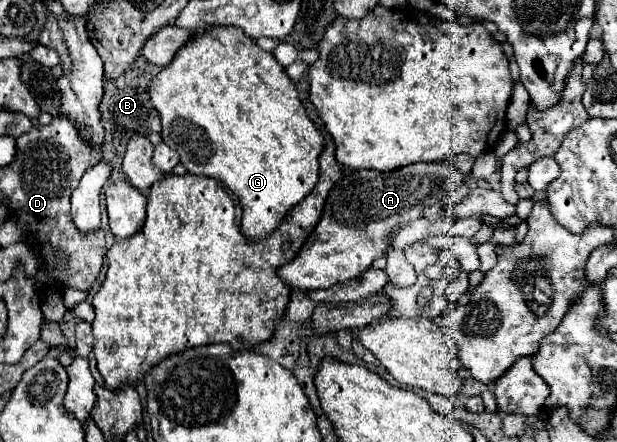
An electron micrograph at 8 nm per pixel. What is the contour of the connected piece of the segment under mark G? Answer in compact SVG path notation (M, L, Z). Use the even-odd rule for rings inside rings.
M212 28L204 34L196 34L196 38L190 40L184 48L180 48L176 58L168 66L164 66L164 70L152 80L150 98L152 98L154 108L162 116L162 140L168 146L172 146L172 150L176 150L180 154L180 162L184 164L184 168L194 176L210 176L210 178L220 180L224 186L228 186L238 196L240 206L242 206L240 228L242 228L242 234L246 234L246 238L250 238L252 242L260 242L260 238L274 232L274 228L278 228L286 220L286 214L314 190L314 186L318 182L318 170L320 170L318 158L324 150L324 134L308 118L304 102L300 100L292 80L284 74L284 68L276 62L276 58L270 52L264 52L262 48L258 48L254 40L250 42L250 38L242 30L238 30L238 28Z

